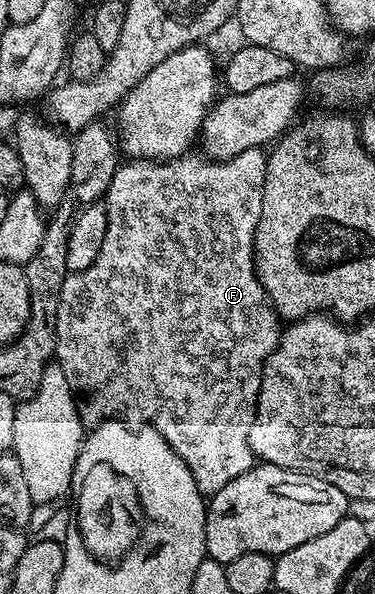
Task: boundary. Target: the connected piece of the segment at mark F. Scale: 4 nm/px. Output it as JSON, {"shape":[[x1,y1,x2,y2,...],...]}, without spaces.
{"shape":[[253,148,253,149,252,149,252,150,244,150,244,154,236,154,236,155,235,155,235,156,233,156,233,157,232,157,232,158,228,158,228,159,227,159,227,160,223,160,223,161,221,161,221,160,212,160,212,159,209,159,209,158,207,158,207,157,206,157,206,156,205,156,205,155,202,155,202,154,197,154,197,155,198,155,198,156,194,156,194,155,195,155,195,154,187,154,187,155,185,155,185,156,179,156,179,157,177,157,177,158,171,158,171,159,168,159,168,160,163,160,163,161,161,161,161,162,138,162,138,163,135,163,135,164,134,164,134,165,133,165,133,167,134,167,134,169,130,169,130,168,126,168,126,167,123,167,123,168,122,168,122,169,121,169,121,171,119,171,119,173,118,173,118,175,117,175,117,177,116,177,116,188,119,188,119,190,120,190,120,191,122,191,122,193,118,193,118,192,117,192,117,190,114,190,114,191,111,191,111,192,110,192,110,193,109,193,109,196,108,196,108,205,107,205,107,212,108,212,108,230,107,230,107,231,106,231,106,233,105,233,105,234,104,234,104,242,103,242,103,243,102,243,102,245,101,245,101,246,100,246,100,254,96,254,96,262,92,262,92,266,88,266,88,270,80,270,80,271,79,271,79,272,72,272,72,273,69,273,69,275,67,275,67,277,66,277,66,281,65,281,65,282,64,282,64,286,63,286,63,287,62,287,62,289,61,289,61,290,60,290,60,294,59,294,59,295,58,295,58,310,57,310,57,313,56,313,56,331,57,331,57,334,58,334,58,347,57,347,57,349,56,349,56,360,57,360,57,363,59,363,59,364,61,364,61,365,62,365,62,368,63,368,63,370,64,370,64,374,66,374,66,375,67,375,67,377,68,377,68,378,69,378,69,380,70,380,70,382,71,382,71,384,72,384,72,385,73,385,73,387,74,387,74,388,75,388,75,389,77,389,77,391,78,391,78,392,79,392,79,393,81,393,81,391,82,391,82,392,83,392,83,394,84,394,84,395,86,395,86,405,85,405,85,404,84,404,84,403,83,403,83,404,82,404,82,405,81,405,81,408,80,408,80,411,81,411,81,418,82,418,82,420,83,420,83,421,86,421,86,422,89,422,89,420,94,420,94,421,93,421,93,422,101,422,101,421,103,421,103,420,105,420,105,419,107,419,107,418,114,418,114,417,117,417,117,416,118,416,118,415,119,415,119,414,126,414,126,413,122,413,122,412,126,412,126,411,130,411,130,412,139,412,139,414,140,414,140,415,142,415,142,416,143,416,143,418,144,418,144,419,146,419,146,420,143,420,143,421,146,421,146,422,152,422,152,424,153,424,153,427,155,427,155,428,157,428,157,430,158,430,158,433,159,433,159,434,161,434,161,435,162,435,162,436,163,436,163,438,165,438,165,439,166,439,166,441,167,441,167,442,169,442,169,444,173,444,173,445,174,445,174,452,175,452,175,453,176,453,176,454,180,454,180,458,184,458,184,462,185,462,185,463,186,463,186,464,187,464,187,466,188,466,188,467,189,467,189,468,191,468,191,470,192,470,192,471,193,471,193,472,194,472,194,477,195,477,195,478,196,478,196,482,197,482,197,483,198,483,198,488,199,488,199,490,200,490,200,491,201,491,201,492,202,492,202,493,203,493,203,494,213,494,213,493,216,493,216,492,218,492,218,491,219,491,219,490,220,490,220,489,222,489,222,488,223,488,223,487,224,487,224,486,228,486,228,482,232,482,232,478,236,478,236,477,237,477,237,476,239,476,239,475,240,475,240,474,244,474,244,473,245,473,245,472,246,472,246,471,247,471,247,470,249,470,249,469,250,469,250,468,253,468,253,467,255,467,255,464,256,464,256,457,255,457,255,455,254,455,254,451,253,451,253,450,252,450,252,446,251,446,251,445,250,445,250,442,249,442,249,440,248,440,248,434,249,434,249,431,250,431,250,430,252,430,252,422,253,422,253,421,254,421,254,419,255,419,255,418,256,418,256,406,257,406,257,405,258,405,258,395,259,395,259,394,260,394,260,382,261,382,261,381,262,381,262,371,263,371,263,370,264,370,264,366,265,366,265,365,266,365,266,360,267,360,267,358,268,358,268,357,269,357,269,356,271,356,271,355,272,355,272,354,273,354,273,353,274,353,274,349,275,349,275,348,277,348,277,347,278,347,278,338,279,338,279,335,280,335,280,327,279,327,279,328,278,328,278,324,279,324,279,325,280,325,280,317,279,317,279,315,278,315,278,313,277,313,277,312,275,312,275,311,274,311,274,308,273,308,273,307,272,307,272,305,270,305,270,299,268,299,268,297,266,297,266,291,265,291,265,290,264,290,264,286,263,286,263,285,262,285,262,283,261,283,261,282,260,282,260,278,259,278,259,277,258,277,258,269,257,269,257,267,256,267,256,253,255,253,255,251,254,251,254,235,255,235,255,234,256,234,256,226,257,226,257,225,258,225,258,223,259,223,259,222,260,222,260,210,261,210,261,209,262,209,262,199,263,199,263,198,264,198,264,182,265,182,265,181,266,181,266,162,267,162,267,159,268,159,268,156,267,156,267,153,266,153,266,152,265,152,265,151,263,151,263,149,262,149,262,148]]}

